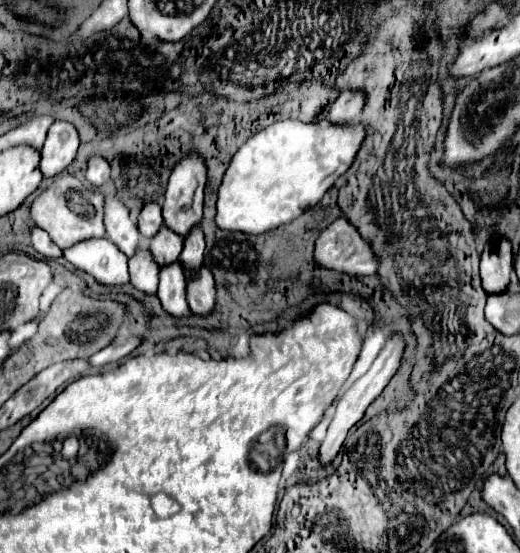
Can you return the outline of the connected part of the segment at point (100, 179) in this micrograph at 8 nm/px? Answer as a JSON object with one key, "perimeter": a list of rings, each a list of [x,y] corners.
{"perimeter":[[[93,157],[87,167],[87,181],[93,187],[101,187],[103,183],[109,181],[109,171],[111,171],[111,167],[103,157]]]}

